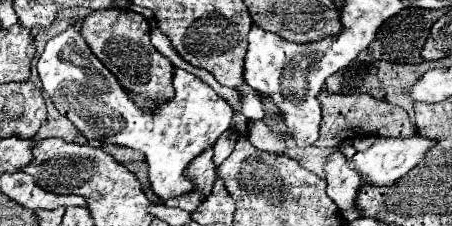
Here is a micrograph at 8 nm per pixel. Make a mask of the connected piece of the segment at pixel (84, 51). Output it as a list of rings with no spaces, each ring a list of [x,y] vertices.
[[[68,26],[46,44],[38,60],[38,74],[42,80],[42,90],[50,96],[58,112],[80,130],[82,136],[144,152],[150,168],[152,190],[160,202],[196,188],[192,178],[184,174],[188,164],[206,148],[216,144],[216,140],[230,128],[234,116],[234,108],[224,98],[220,98],[206,82],[180,68],[174,72],[174,100],[162,104],[154,112],[142,110],[122,90],[114,74],[86,46],[80,26]]]

